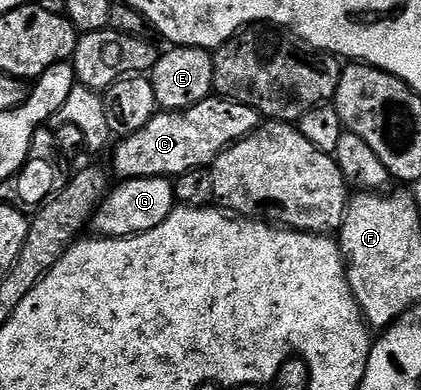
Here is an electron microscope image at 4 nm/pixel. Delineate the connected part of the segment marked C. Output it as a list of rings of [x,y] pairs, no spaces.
[[[218,95],[206,97],[201,103],[197,103],[188,109],[176,109],[174,111],[159,111],[141,131],[122,138],[118,142],[111,161],[115,164],[116,178],[126,179],[128,177],[166,177],[174,179],[181,176],[185,171],[194,169],[207,169],[221,155],[223,150],[232,141],[240,141],[243,137],[250,135],[252,131],[259,128],[261,115],[253,107],[242,105],[236,101],[228,101]]]

